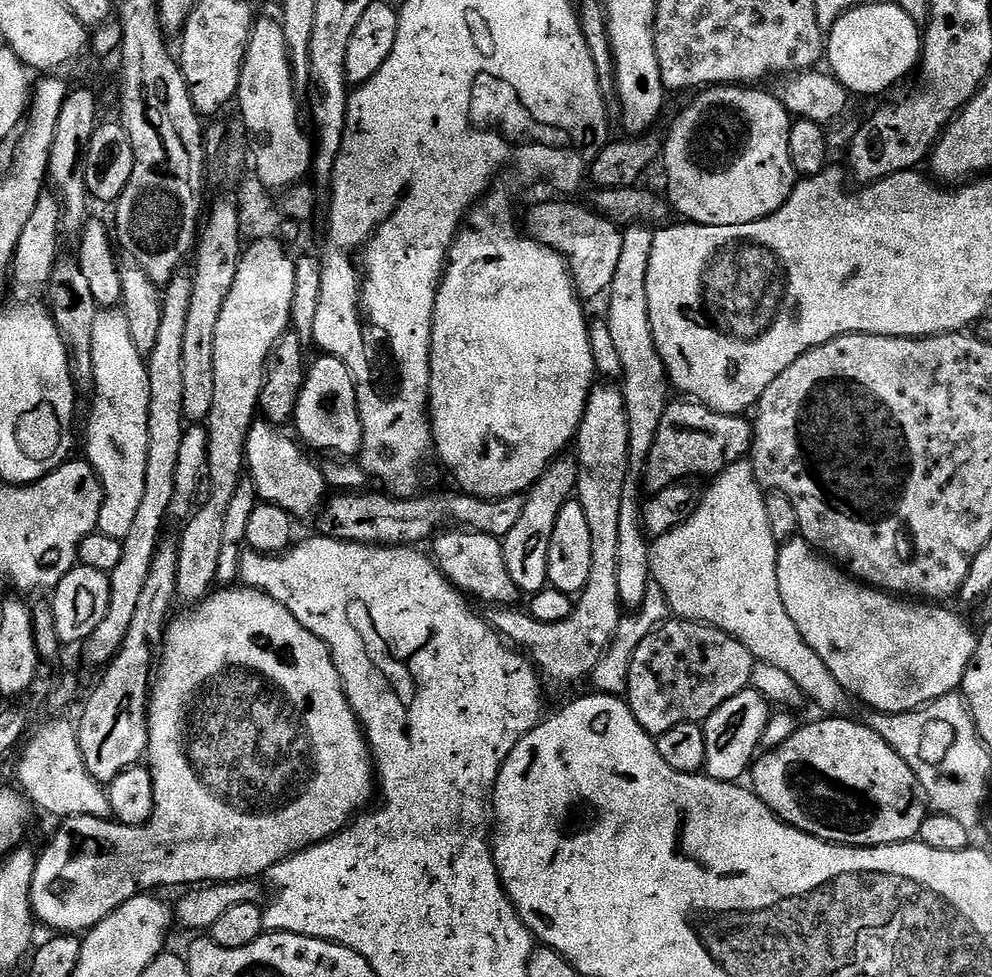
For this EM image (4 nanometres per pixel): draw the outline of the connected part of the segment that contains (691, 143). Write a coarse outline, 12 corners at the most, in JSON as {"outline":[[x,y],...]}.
{"outline":[[697,91],[662,144],[685,221],[777,212],[798,173],[771,91]]}

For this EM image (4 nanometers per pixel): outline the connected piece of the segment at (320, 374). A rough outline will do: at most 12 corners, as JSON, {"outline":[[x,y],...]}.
{"outline":[[349,368],[307,369],[294,425],[309,449],[355,457],[364,438]]}

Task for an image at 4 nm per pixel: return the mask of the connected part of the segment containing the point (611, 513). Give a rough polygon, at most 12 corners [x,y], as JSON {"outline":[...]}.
{"outline":[[597,383],[576,431],[590,578],[560,624],[493,611],[547,683],[591,677],[615,640],[624,393]]}

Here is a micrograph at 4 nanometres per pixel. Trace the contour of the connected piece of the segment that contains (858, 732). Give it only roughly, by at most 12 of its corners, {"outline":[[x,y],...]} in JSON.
{"outline":[[867,723],[797,727],[750,769],[827,844],[920,835],[914,770]]}

